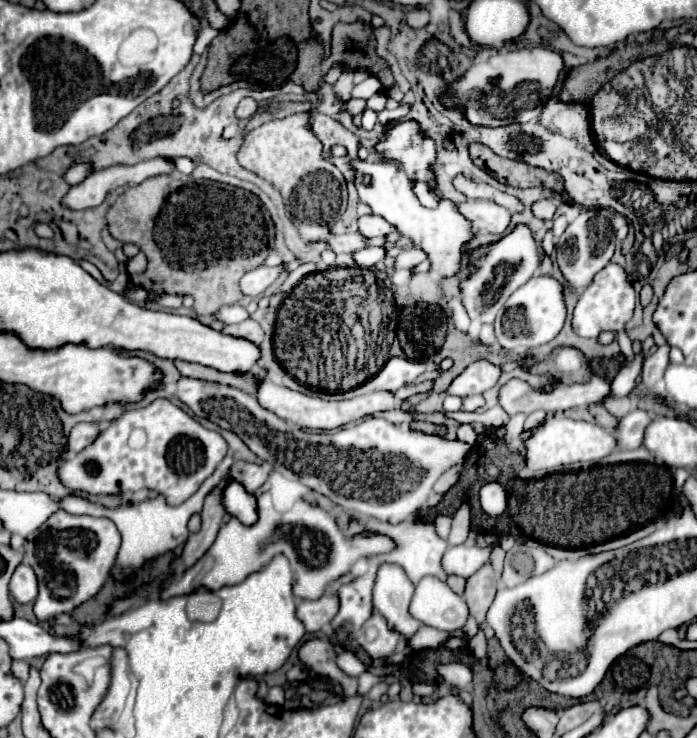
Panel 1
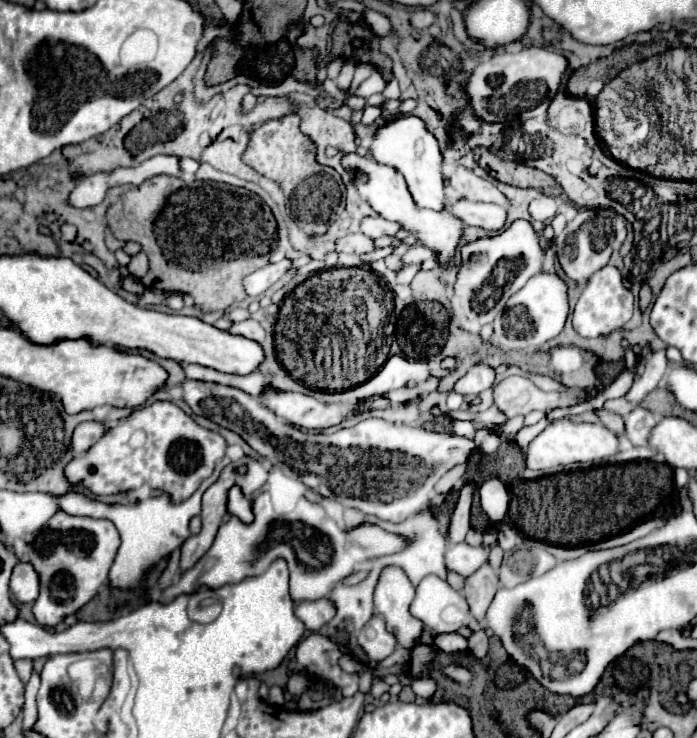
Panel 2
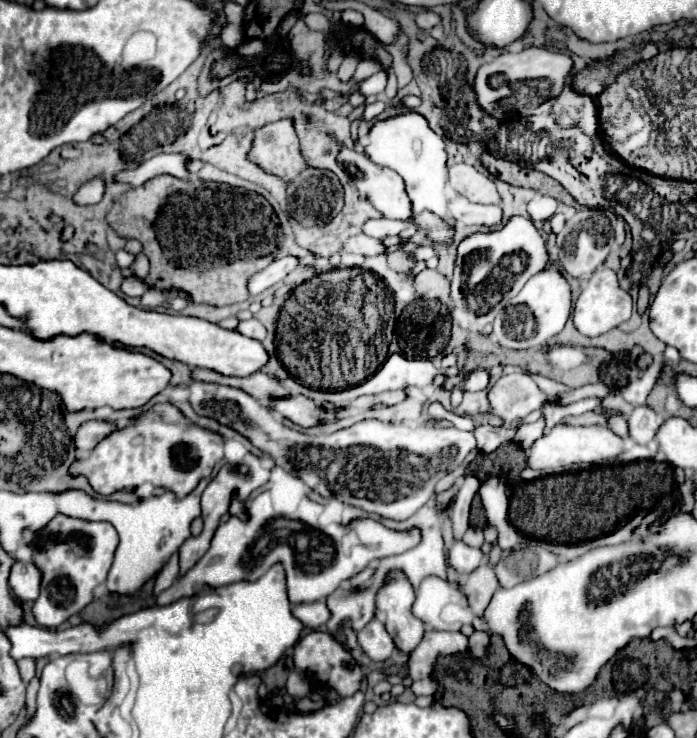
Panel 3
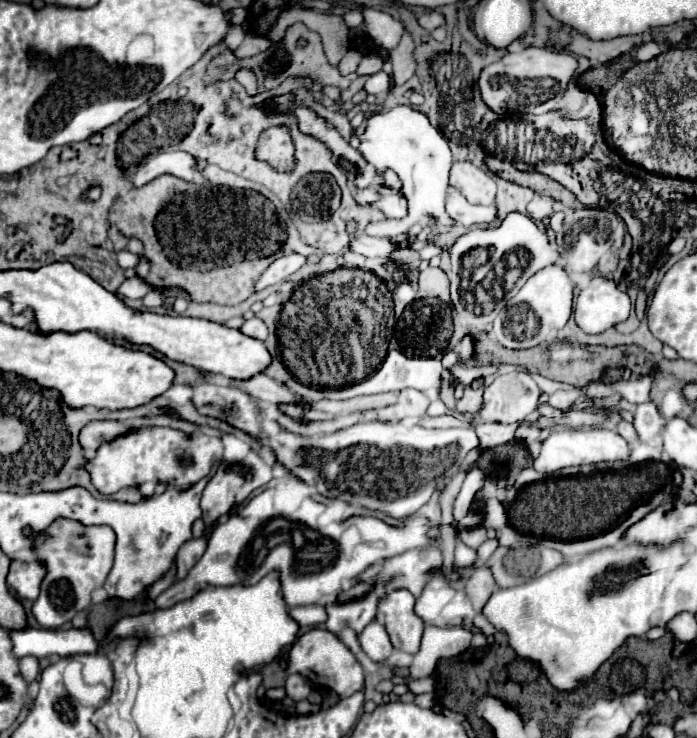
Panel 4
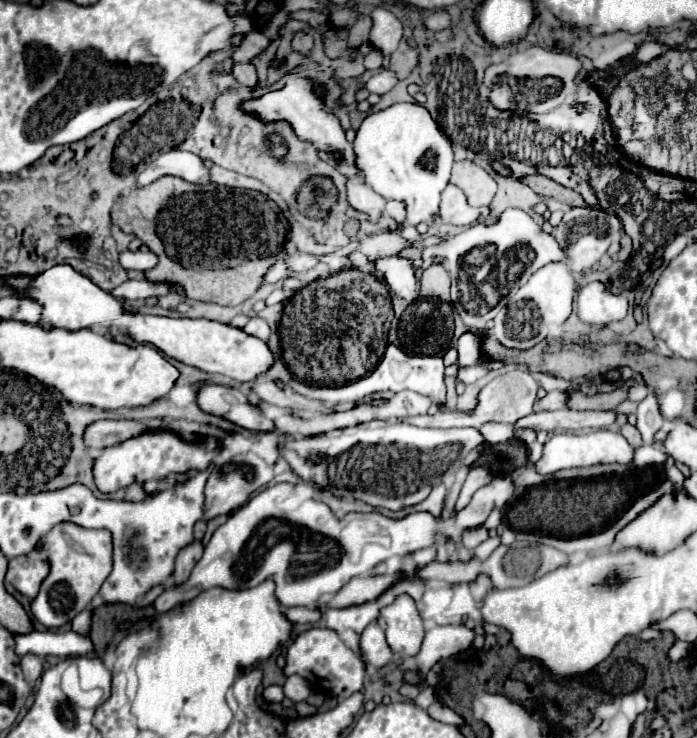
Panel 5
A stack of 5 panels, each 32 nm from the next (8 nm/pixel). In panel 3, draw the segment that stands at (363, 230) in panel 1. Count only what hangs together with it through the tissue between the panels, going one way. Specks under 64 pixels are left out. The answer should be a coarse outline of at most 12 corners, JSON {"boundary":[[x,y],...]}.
{"boundary":[[369,219],[363,226],[368,236],[397,236],[410,220]]}

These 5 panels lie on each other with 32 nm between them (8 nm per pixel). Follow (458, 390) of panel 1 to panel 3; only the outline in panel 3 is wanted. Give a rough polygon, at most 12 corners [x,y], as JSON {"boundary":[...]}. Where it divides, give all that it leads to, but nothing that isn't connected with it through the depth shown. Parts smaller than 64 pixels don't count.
{"boundary":[[476,368],[458,388],[462,392],[478,392],[490,386],[490,372]]}

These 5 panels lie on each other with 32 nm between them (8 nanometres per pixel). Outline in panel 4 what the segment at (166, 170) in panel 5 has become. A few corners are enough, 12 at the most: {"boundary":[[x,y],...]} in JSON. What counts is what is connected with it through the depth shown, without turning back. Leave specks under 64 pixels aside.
{"boundary":[[164,152],[126,178],[144,186],[162,174],[198,180],[190,154]]}

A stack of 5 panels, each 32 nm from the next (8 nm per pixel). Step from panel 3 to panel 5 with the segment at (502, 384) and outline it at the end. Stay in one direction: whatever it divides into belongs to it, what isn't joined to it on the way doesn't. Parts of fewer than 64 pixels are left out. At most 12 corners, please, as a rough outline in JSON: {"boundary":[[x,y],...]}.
{"boundary":[[528,370],[496,376],[474,412],[418,416],[422,428],[514,424],[532,414],[538,386]]}

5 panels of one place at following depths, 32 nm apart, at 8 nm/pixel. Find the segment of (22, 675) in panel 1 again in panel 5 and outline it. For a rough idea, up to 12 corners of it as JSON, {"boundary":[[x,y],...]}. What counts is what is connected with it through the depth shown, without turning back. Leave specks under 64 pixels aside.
{"boundary":[[24,656],[22,666],[28,684],[42,674],[42,658]]}

